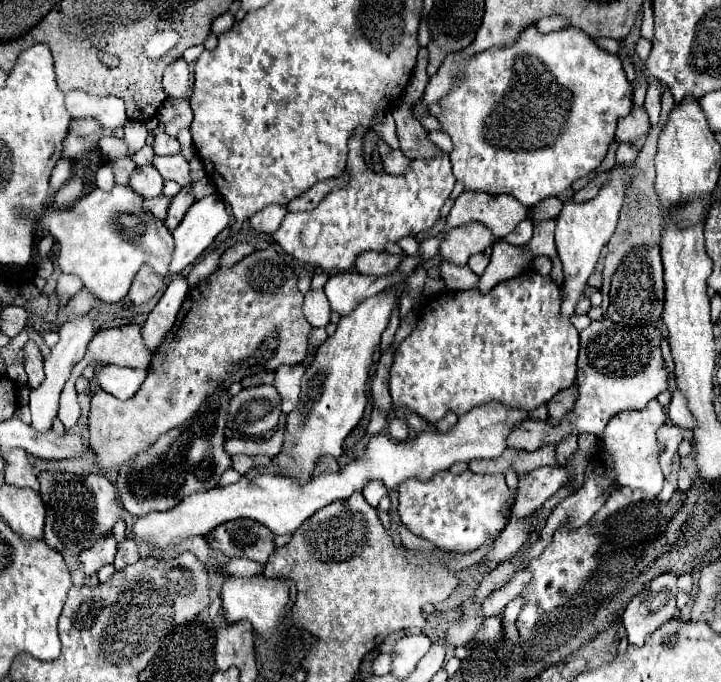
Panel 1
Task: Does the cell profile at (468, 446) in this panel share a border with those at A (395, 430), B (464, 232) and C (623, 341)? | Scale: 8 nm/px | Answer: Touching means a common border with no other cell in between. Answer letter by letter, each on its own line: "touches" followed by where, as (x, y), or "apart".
A: touches (394, 438)
B: apart
C: touches (511, 429)

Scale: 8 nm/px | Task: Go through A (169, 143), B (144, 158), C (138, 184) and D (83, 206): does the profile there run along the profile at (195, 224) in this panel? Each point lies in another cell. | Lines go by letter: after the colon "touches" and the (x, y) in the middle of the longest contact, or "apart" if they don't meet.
A: apart
B: apart
C: apart
D: touches (171, 253)

